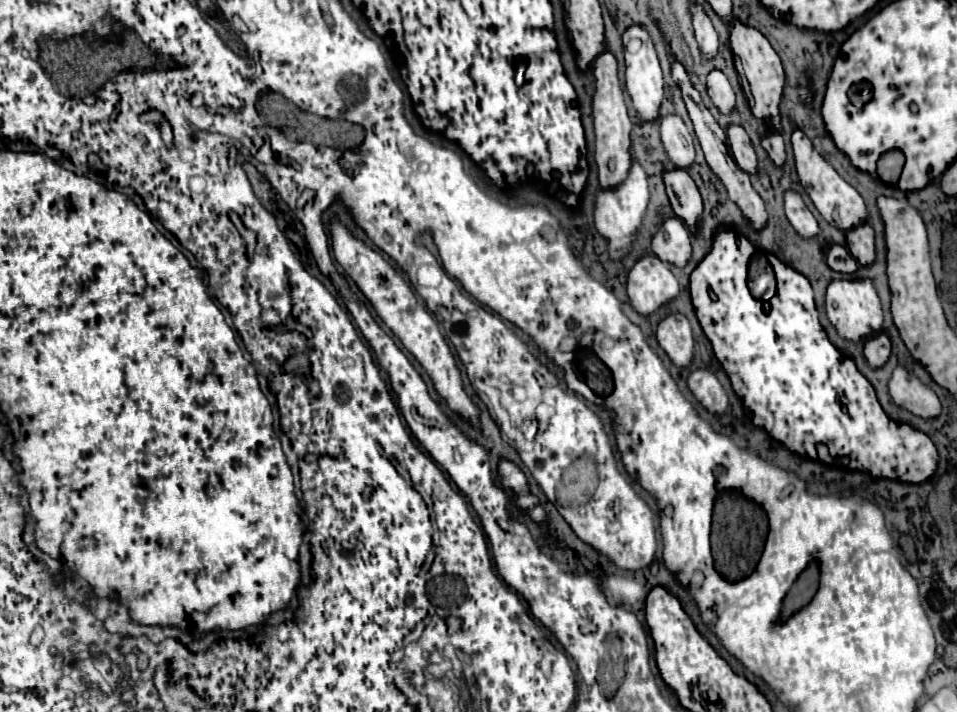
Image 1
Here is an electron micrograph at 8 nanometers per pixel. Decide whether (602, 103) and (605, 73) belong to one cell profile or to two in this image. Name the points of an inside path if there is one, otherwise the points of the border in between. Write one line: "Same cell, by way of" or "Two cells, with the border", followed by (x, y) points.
Same cell, by way of (606, 88)

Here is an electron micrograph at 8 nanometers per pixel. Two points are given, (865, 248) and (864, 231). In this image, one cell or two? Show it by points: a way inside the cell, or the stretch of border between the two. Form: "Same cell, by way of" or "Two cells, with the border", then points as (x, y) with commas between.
Same cell, by way of (861, 241)

